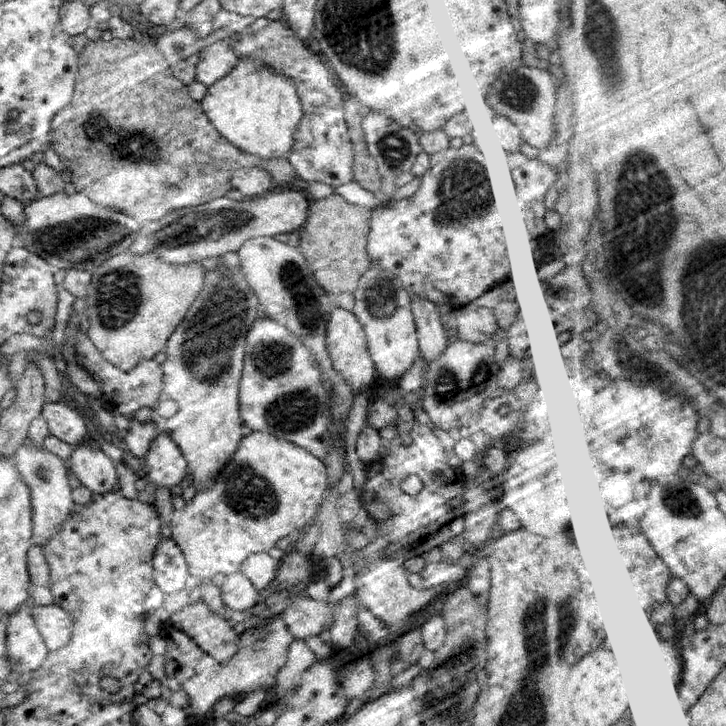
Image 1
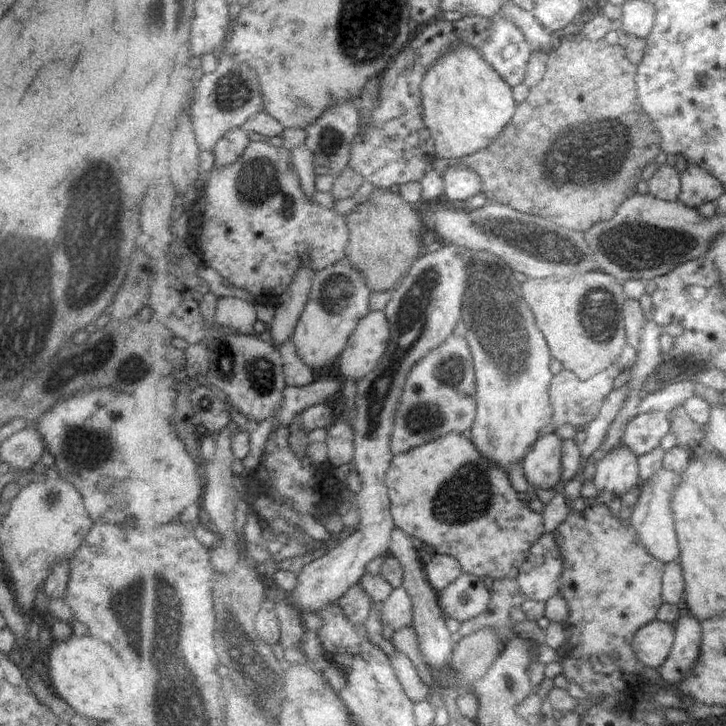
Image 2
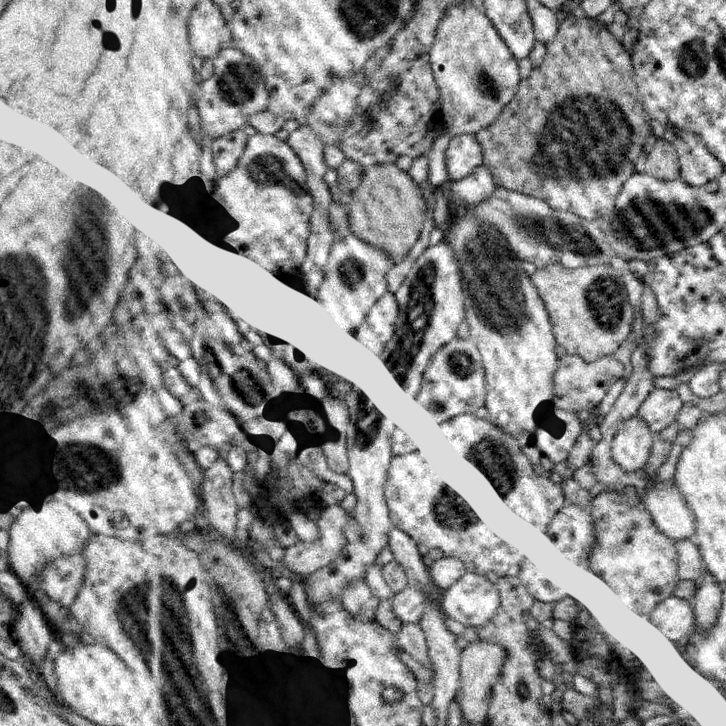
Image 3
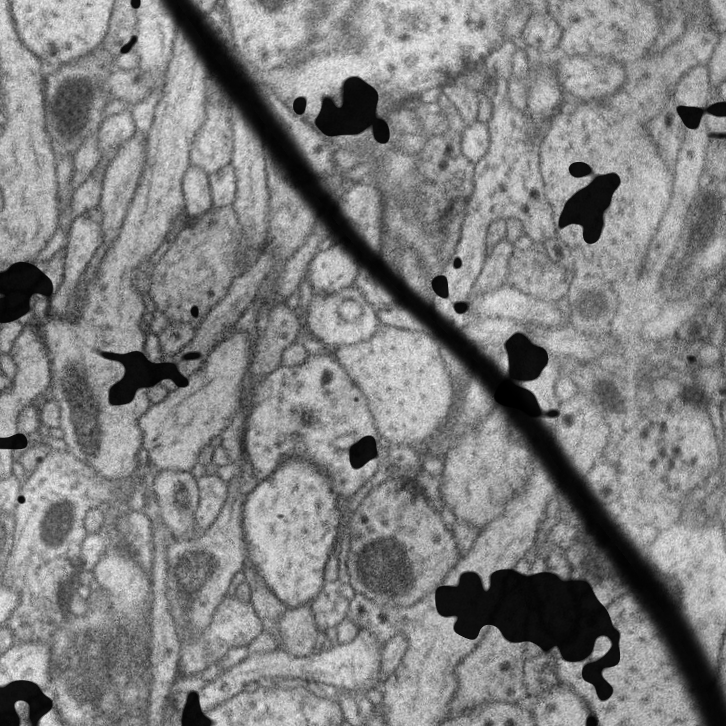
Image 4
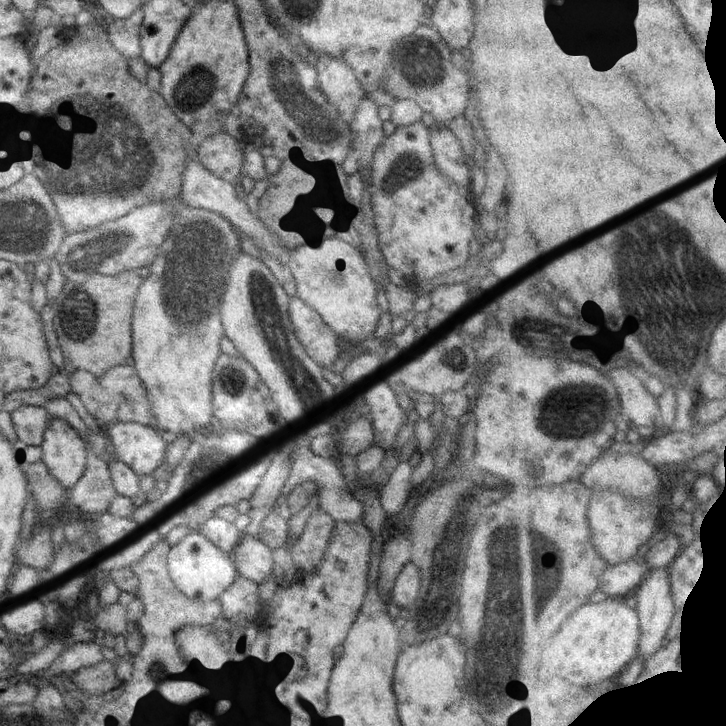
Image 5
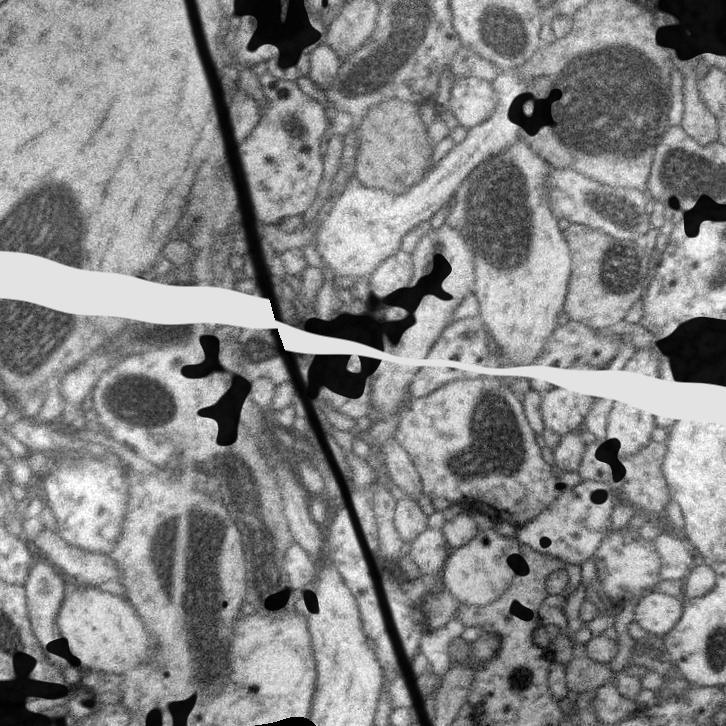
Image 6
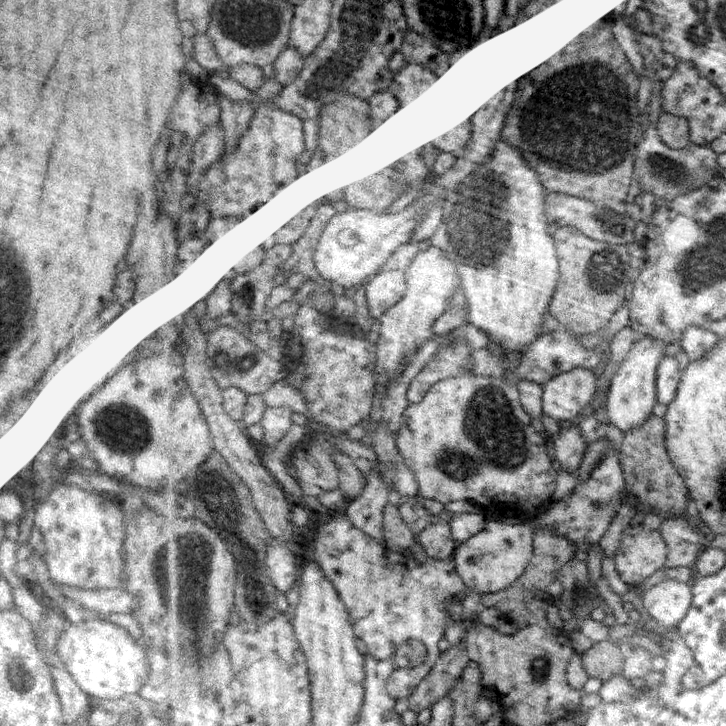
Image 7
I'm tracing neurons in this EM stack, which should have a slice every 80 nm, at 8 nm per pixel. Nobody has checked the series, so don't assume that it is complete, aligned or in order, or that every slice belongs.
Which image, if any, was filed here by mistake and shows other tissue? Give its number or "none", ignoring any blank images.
4

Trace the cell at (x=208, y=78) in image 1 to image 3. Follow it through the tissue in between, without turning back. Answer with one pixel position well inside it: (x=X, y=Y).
(x=507, y=9)

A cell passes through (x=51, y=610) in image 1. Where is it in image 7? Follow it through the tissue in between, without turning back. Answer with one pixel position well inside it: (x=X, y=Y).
(x=669, y=603)

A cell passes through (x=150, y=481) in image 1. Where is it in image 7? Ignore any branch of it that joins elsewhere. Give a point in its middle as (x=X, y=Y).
(x=567, y=396)

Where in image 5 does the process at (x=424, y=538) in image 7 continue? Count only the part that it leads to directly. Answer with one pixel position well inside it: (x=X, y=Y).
(x=252, y=561)

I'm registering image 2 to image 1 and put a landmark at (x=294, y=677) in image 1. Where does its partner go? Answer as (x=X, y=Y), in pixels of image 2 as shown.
(x=399, y=676)

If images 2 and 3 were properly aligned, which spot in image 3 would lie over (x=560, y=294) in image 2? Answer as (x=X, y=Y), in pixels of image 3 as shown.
(x=563, y=280)

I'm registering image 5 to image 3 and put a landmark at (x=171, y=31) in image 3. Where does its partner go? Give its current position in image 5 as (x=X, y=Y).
(x=495, y=16)

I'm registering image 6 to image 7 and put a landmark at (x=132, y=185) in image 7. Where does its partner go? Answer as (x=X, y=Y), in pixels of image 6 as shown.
(x=197, y=160)

